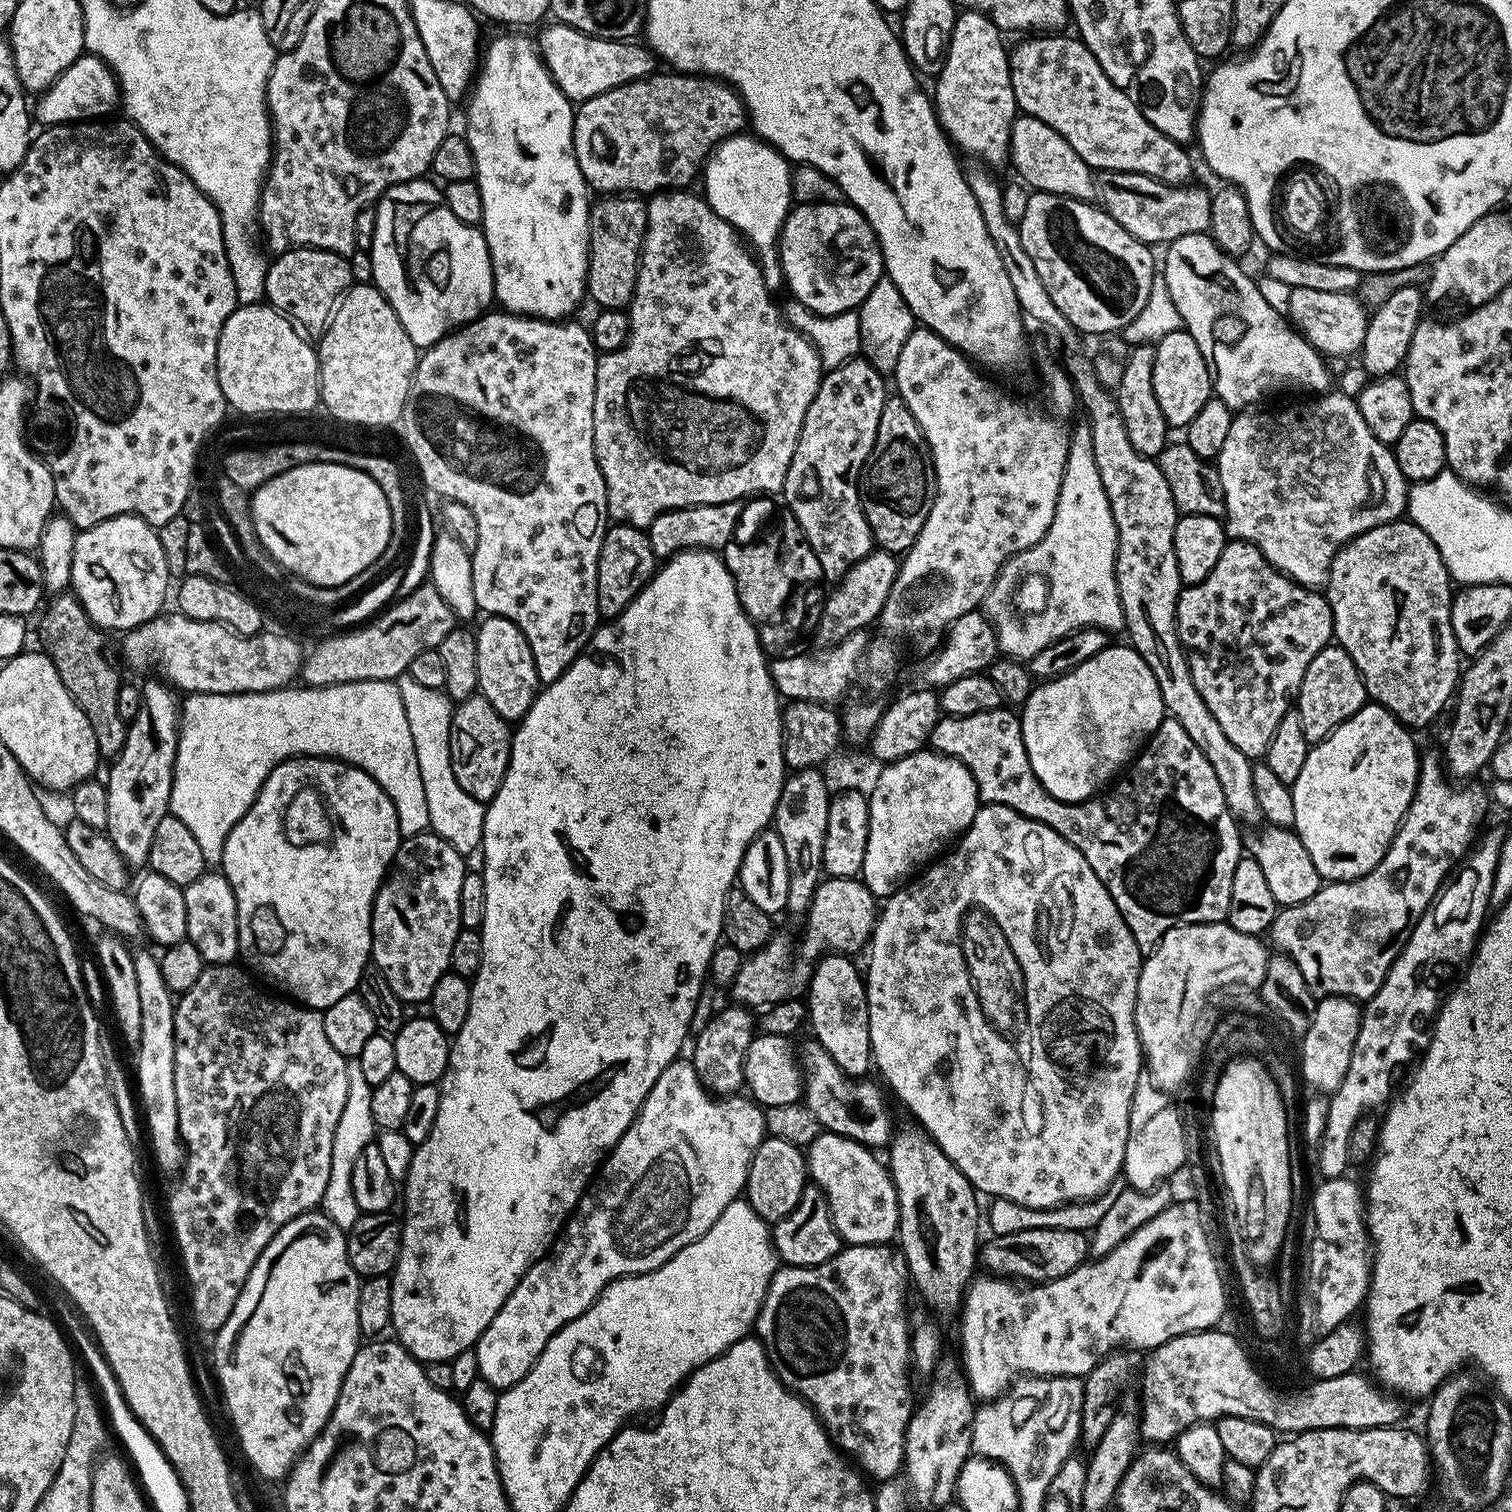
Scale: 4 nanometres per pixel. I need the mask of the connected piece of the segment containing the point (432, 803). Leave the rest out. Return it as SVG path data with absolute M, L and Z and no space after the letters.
M408 675L397 676L398 694L402 694L402 706L406 709L406 723L414 738L414 754L418 754L418 770L422 774L422 787L426 790L426 807L430 810L430 828L442 837L454 850L469 854L486 840L484 809L481 801L470 798L454 778L450 758L450 726L454 711L453 701L443 690L430 690Z

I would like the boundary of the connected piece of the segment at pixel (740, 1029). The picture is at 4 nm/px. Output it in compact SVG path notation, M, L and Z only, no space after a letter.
M731 1006L716 1012L700 1028L700 1033L691 1041L690 1059L698 1074L700 1084L706 1091L719 1098L737 1095L744 1088L744 1059L746 1050L750 1050L750 1042L757 1031L758 1024L744 1006Z

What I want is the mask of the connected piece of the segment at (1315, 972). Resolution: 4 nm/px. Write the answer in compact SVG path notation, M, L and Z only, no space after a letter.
M1425 751L1420 757L1420 773L1418 774L1418 782L1412 795L1412 801L1406 810L1403 822L1400 823L1400 829L1394 834L1394 838L1382 858L1382 862L1378 862L1378 866L1374 866L1374 870L1370 870L1370 874L1366 874L1362 878L1325 883L1316 891L1314 898L1306 898L1306 902L1295 904L1289 908L1281 907L1277 911L1270 929L1270 937L1272 936L1273 942L1277 944L1275 947L1279 951L1285 952L1296 963L1298 970L1302 974L1302 978L1306 982L1308 991L1312 993L1313 997L1348 996L1351 1000L1357 1002L1367 1002L1371 996L1378 994L1378 986L1382 986L1382 982L1388 973L1388 967L1396 961L1398 954L1406 946L1410 934L1414 934L1414 926L1418 926L1422 914L1426 914L1426 910L1432 905L1440 889L1444 887L1446 881L1449 879L1450 873L1457 867L1458 862L1464 859L1468 849L1477 839L1478 833L1485 823L1483 820L1484 815L1488 812L1488 796L1484 793L1483 786L1476 783L1480 782L1464 782L1461 784L1453 782L1446 775L1446 768L1442 763L1441 753L1439 751L1428 753Z

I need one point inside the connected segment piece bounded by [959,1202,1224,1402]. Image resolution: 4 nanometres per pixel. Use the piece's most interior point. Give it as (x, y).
(1163, 1281)

